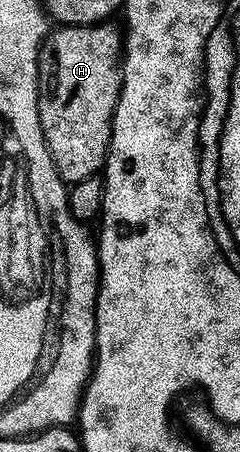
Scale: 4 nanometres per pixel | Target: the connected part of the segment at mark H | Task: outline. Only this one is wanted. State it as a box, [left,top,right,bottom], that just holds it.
[37,22,123,184]

